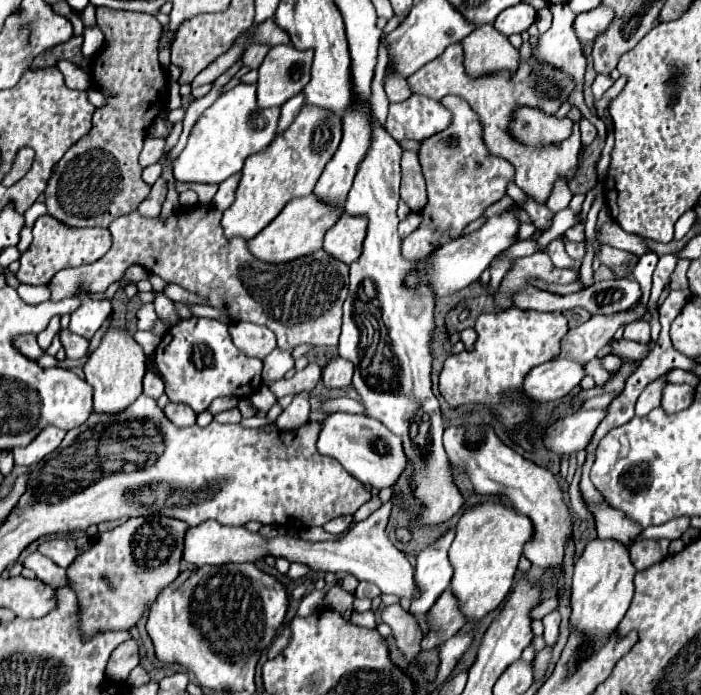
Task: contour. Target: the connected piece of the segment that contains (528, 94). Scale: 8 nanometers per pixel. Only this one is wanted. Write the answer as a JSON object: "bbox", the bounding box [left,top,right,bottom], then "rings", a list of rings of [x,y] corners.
{"bbox":[407,35,581,203],"rings":[[[537,35],[529,37],[533,55],[531,55],[529,61],[521,59],[519,69],[515,73],[497,71],[497,73],[489,73],[489,77],[483,75],[483,77],[473,79],[465,73],[461,43],[453,43],[445,49],[443,55],[439,55],[431,63],[423,65],[407,81],[413,89],[413,93],[417,93],[417,95],[425,95],[425,97],[431,97],[431,99],[445,97],[445,95],[463,97],[471,105],[471,109],[475,109],[475,113],[479,113],[479,117],[481,117],[481,123],[483,123],[483,129],[485,129],[487,149],[491,149],[493,155],[507,159],[515,167],[515,179],[513,181],[517,183],[517,187],[521,187],[537,203],[543,203],[551,195],[551,189],[553,189],[553,183],[557,181],[557,177],[561,177],[561,175],[565,179],[573,177],[581,149],[581,132],[579,122],[575,122],[571,136],[558,144],[561,147],[555,147],[555,145],[547,145],[547,147],[521,145],[509,133],[511,113],[515,109],[533,107],[533,109],[541,109],[545,113],[555,113],[575,89],[575,83],[573,83],[569,73],[565,73],[561,69],[555,69],[549,63],[543,63],[543,61],[537,59],[537,53],[535,53],[537,41],[539,41]]]}

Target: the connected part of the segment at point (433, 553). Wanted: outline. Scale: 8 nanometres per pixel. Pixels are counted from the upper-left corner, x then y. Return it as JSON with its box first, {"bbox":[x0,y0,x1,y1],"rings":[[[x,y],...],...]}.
{"bbox":[411,527,455,613],"rings":[[[455,527],[419,553],[415,579],[423,593],[419,599],[413,599],[411,613],[427,613],[437,601],[437,597],[449,587],[453,577],[453,567],[449,563],[447,551],[453,537],[455,537]]]}

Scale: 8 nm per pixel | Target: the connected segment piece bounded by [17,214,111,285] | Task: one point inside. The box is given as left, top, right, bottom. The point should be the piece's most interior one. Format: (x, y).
(55, 246)

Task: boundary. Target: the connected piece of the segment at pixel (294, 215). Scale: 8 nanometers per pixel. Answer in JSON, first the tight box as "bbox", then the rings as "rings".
{"bbox":[249,193,343,263],"rings":[[[315,193],[307,197],[295,197],[295,201],[289,201],[283,213],[279,213],[279,217],[271,221],[271,225],[263,229],[263,233],[259,233],[259,237],[253,237],[249,241],[249,249],[257,259],[269,261],[269,263],[293,261],[307,253],[315,253],[317,249],[323,247],[325,233],[335,225],[341,213],[343,209],[339,211],[335,205],[327,205],[325,201],[319,201]]]}

